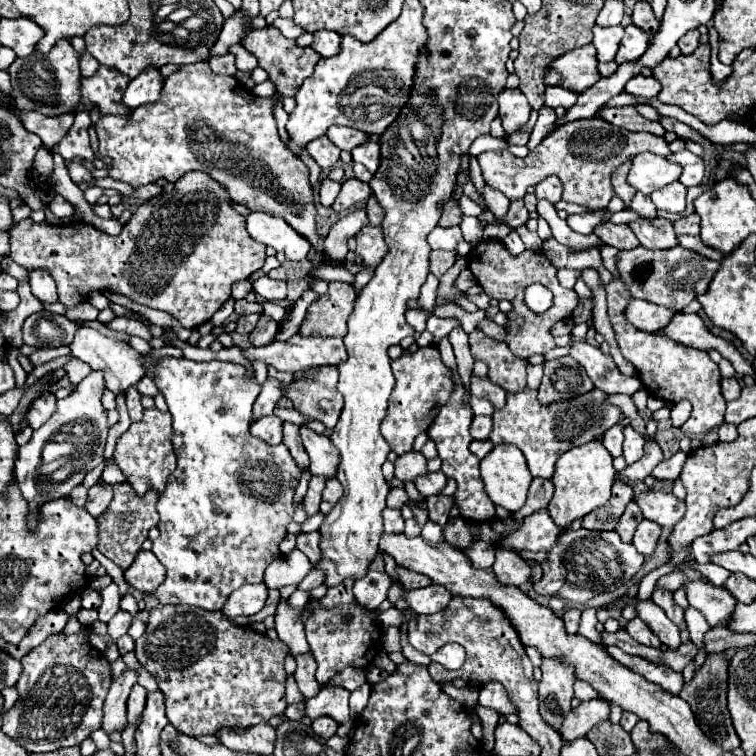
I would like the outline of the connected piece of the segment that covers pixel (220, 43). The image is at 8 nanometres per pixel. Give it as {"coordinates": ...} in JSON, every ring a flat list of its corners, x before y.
{"coordinates":[[239,8,239,10,235,10,233,16,229,16,229,18,225,20,223,30,221,30,221,34,219,34,219,40,217,40,217,42,211,46,211,50,209,50,211,56,207,58,207,62,209,62,211,58,217,58,217,56,227,54,233,44,239,44,239,42,241,42,241,34,245,32,245,22,247,22,247,16,243,16,243,14,245,14,245,12,241,12,241,8]]}

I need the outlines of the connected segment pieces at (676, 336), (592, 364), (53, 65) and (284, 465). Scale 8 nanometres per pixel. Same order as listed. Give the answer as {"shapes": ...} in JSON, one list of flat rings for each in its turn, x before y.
{"shapes":[[[679,312,679,314,675,314,671,318,671,322,665,328,655,330,653,334,655,336,665,336,665,338,669,338,673,342,679,342,679,344,685,344,685,346,691,346,691,348,699,348,699,350,717,348,721,352,721,356,727,358,733,364,737,374,751,374,751,376,755,376,751,362,743,360,741,354,729,342,725,342,723,338,713,336,697,314,683,314,683,312]],[[579,340,573,342,573,346,569,348,569,356,581,364,585,368,585,372,589,374,589,378,593,380,595,388,603,390,603,392,621,392,621,394,633,394,637,390,641,390,641,382,639,378,627,378,623,376,613,358,605,356,599,348]],[[59,40,49,56,41,56,37,52,27,58,15,58,9,68,13,98,19,112,41,112,45,116,61,116,73,112,81,100,81,70,79,70,79,54,73,50,69,40]],[[141,354,141,364,167,400,175,432,171,442,177,456,177,468,157,500,157,528,161,536,153,540,153,554,165,566,167,576,153,596,161,604,221,610,229,592,243,584,263,582,265,568,281,556,279,544,287,536,287,524,295,514,293,496,301,468,285,444,271,446,249,432,253,420,251,408,259,394,259,386,245,378,243,366,233,362,193,362,169,356,149,358,149,354]]]}

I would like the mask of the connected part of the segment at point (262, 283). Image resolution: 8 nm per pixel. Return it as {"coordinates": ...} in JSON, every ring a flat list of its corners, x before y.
{"coordinates":[[263,276,253,282,253,292,257,292,263,300,285,300,287,298,287,282]]}

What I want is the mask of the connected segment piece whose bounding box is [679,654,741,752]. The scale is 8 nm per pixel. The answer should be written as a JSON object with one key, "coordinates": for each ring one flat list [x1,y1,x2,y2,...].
{"coordinates":[[723,654,707,656,705,666,699,672,695,672,693,680,687,686,683,686,679,698,683,698,691,706,703,734,709,736,715,744,719,744,725,752,731,752,741,746,741,740,737,736,737,732,733,730,731,716,727,710,727,700,725,700,727,698,727,660]]}

